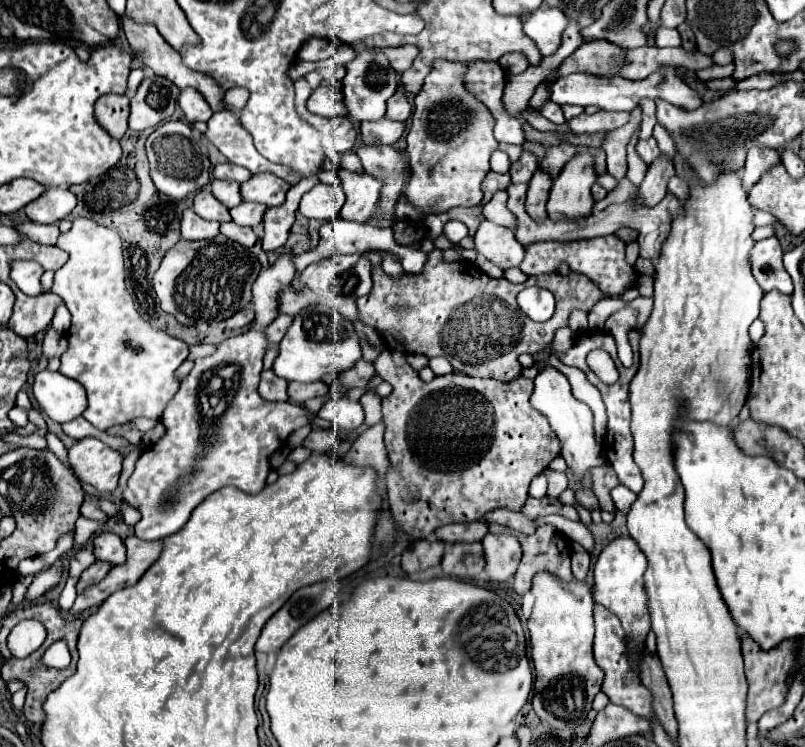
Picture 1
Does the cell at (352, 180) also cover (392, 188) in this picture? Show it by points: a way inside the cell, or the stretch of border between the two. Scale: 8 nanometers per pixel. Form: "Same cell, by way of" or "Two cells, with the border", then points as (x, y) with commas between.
Two cells, with the border (362, 170), (368, 171), (370, 174), (378, 177), (378, 180), (384, 182), (384, 187), (381, 191), (381, 212), (370, 224)

